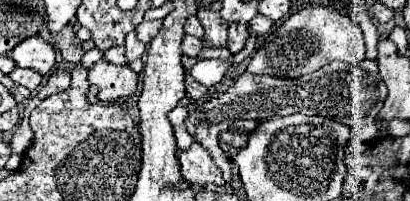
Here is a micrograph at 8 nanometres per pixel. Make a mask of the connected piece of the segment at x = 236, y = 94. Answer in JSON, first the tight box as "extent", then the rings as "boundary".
{"extent":[185,61,387,183],"boundary":[[[333,61],[309,75],[297,77],[297,79],[279,79],[271,75],[253,75],[243,73],[229,91],[221,93],[219,97],[199,101],[195,109],[187,115],[185,127],[189,135],[201,143],[215,165],[223,171],[223,177],[227,183],[231,181],[231,167],[223,151],[219,151],[219,133],[225,131],[235,119],[269,119],[275,115],[321,115],[329,117],[333,121],[345,123],[351,129],[359,129],[361,121],[369,115],[377,115],[383,101],[387,97],[387,87],[381,81],[381,75],[377,71],[377,61],[361,61],[357,65]]]}

